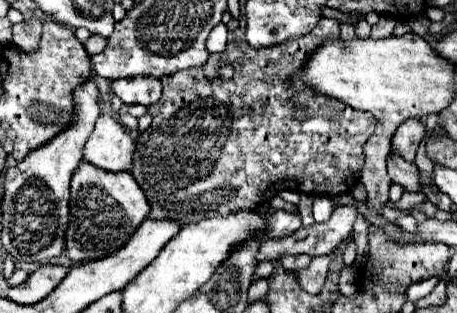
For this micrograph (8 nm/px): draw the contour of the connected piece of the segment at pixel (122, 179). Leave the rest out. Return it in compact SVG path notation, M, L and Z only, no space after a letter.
M83 161L71 179L69 227L65 231L65 255L73 263L85 259L103 259L119 251L133 235L133 231L149 215L149 201L131 173L109 173Z

